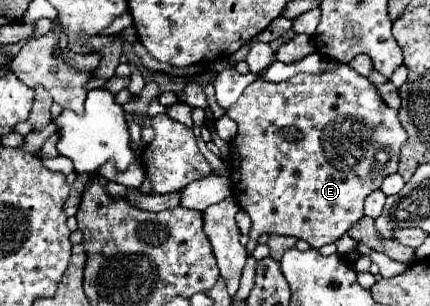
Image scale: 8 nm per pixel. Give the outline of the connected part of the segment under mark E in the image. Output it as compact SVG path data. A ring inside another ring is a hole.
M338 65L334 71L326 71L326 73L320 73L320 75L310 75L310 73L296 73L294 77L282 81L282 83L270 83L270 81L264 81L262 77L254 79L242 93L240 101L226 111L226 115L230 119L234 119L238 123L238 133L232 141L232 175L230 175L230 181L232 181L232 187L234 187L234 197L238 199L240 207L250 215L252 219L252 227L250 227L250 233L248 235L249 241L246 245L247 255L252 255L258 240L258 237L262 233L276 233L276 235L292 235L296 239L304 239L312 249L320 249L322 245L328 245L328 243L334 243L338 241L360 217L364 217L362 209L364 209L364 199L376 191L380 187L380 183L384 181L386 175L392 175L398 171L398 161L400 161L400 147L406 143L406 131L402 129L400 121L398 121L398 111L388 107L376 85L372 85L366 77L362 77L360 73L356 73L352 67L348 65ZM384 155L384 163L378 163L378 157Z

